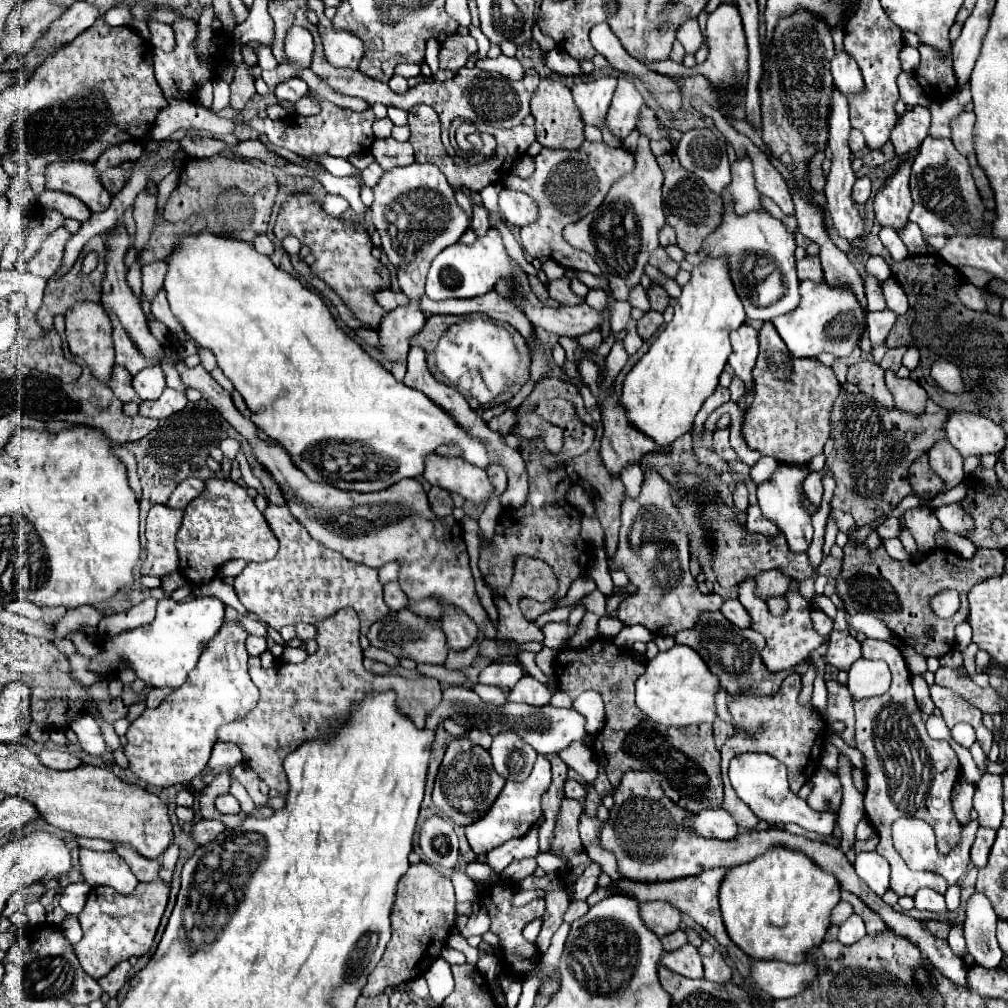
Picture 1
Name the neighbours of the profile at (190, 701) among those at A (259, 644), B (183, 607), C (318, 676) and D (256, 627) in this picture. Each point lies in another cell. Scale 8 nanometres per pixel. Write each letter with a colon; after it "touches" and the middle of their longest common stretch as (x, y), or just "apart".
A: touches (245, 646)
B: touches (200, 656)
C: touches (249, 711)
D: touches (244, 628)

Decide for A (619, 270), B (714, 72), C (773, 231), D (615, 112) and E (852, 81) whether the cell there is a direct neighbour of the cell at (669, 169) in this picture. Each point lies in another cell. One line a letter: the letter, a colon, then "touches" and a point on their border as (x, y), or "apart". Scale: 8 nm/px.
A: touches (661, 189)
B: apart
C: touches (710, 232)
D: apart
E: apart

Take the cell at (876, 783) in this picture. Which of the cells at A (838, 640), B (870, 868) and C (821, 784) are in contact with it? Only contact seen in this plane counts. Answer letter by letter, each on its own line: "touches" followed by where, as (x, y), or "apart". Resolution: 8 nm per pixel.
A: touches (860, 650)
B: touches (889, 866)
C: apart

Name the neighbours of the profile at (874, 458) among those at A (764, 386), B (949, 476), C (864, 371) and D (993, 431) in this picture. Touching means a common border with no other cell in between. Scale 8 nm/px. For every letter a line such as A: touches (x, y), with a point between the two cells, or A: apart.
A: touches (830, 419)
B: touches (934, 442)
C: touches (870, 398)
D: touches (944, 424)

